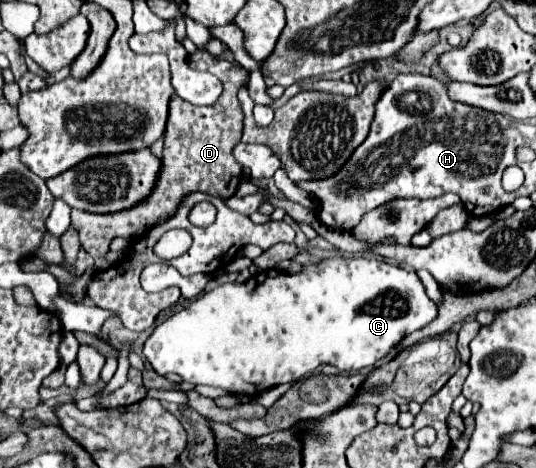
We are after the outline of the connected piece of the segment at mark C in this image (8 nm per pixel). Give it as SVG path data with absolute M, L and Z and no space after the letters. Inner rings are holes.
M332 257L332 259L324 259L324 261L318 261L318 263L304 265L302 271L298 271L298 273L284 273L282 269L268 269L268 271L260 271L258 275L250 277L242 285L224 283L224 285L214 287L212 291L208 291L208 293L200 295L198 299L194 299L182 311L168 317L162 325L158 325L154 329L154 333L148 337L148 341L144 343L144 357L150 361L152 369L158 375L176 373L184 381L190 381L194 385L212 385L212 387L226 389L232 395L246 395L248 393L248 395L258 397L258 393L270 389L278 383L292 383L292 381L308 377L318 365L334 365L340 371L348 371L348 373L366 369L366 367L374 365L376 361L384 359L404 335L410 335L412 331L428 325L434 317L436 317L436 303L432 299L428 299L428 295L424 291L424 285L422 285L422 281L418 279L418 275L414 271L406 271L406 269L396 267L396 265L390 265L390 263L384 263L384 261L378 261L378 259L368 259L368 257L348 257L348 259L346 257Z

